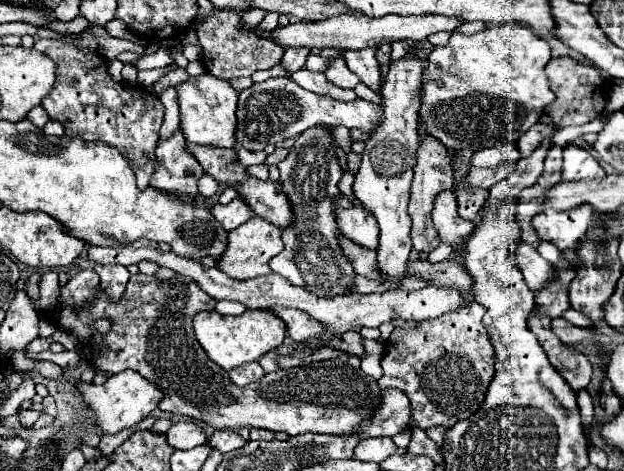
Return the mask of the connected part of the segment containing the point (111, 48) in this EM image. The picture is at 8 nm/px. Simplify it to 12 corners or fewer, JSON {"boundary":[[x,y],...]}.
{"boundary":[[90,23],[88,29],[107,60],[121,52],[144,54],[144,47],[115,38],[105,28]]}

